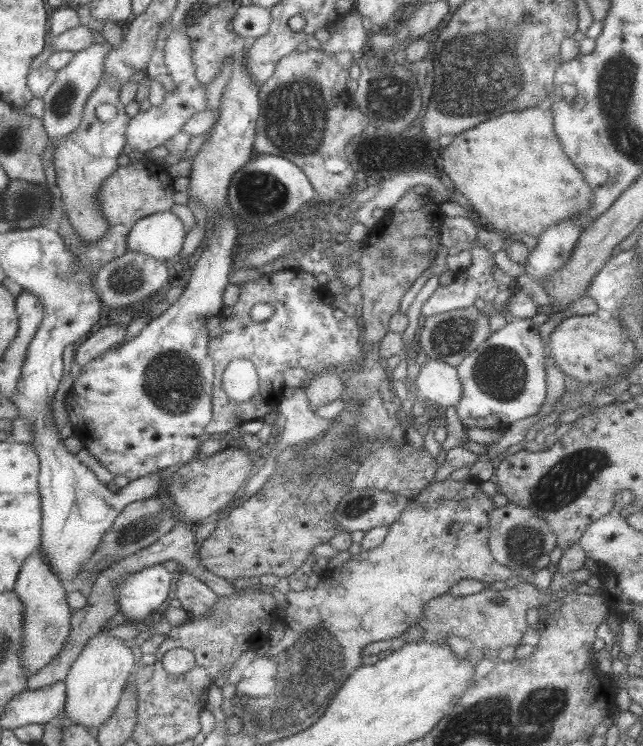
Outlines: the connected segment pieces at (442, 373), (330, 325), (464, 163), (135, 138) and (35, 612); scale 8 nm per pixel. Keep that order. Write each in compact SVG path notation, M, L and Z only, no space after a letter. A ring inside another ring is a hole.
M428 359L418 373L418 377L415 380L415 385L420 394L425 397L427 403L438 406L443 410L448 406L455 407L462 399L462 384L460 380L460 374L457 367L450 366L442 360Z
M284 269L279 272L264 270L260 278L244 282L240 301L232 307L224 308L219 316L223 333L212 339L211 352L218 360L214 404L216 417L207 428L207 435L216 436L242 426L249 420L263 420L272 411L278 411L285 400L286 371L304 367L316 376L338 364L348 364L366 360L368 350L363 347L364 330L360 330L357 319L347 318L343 322L334 317L337 296L328 286L322 284L319 276L302 269ZM258 304L272 305L275 309L271 319L256 322L252 318L252 308ZM236 359L250 359L256 363L261 375L261 390L250 401L230 400L220 402L220 387L225 385L225 373L229 364ZM226 412L226 414L218 414ZM234 413L234 417L232 414Z
M546 105L524 108L522 112L508 112L506 116L486 120L476 128L456 135L452 143L444 148L442 169L473 204L474 213L486 216L488 222L505 235L523 232L539 238L556 223L586 213L592 207L592 188L566 156L554 130L554 112Z
M172 31L172 35L166 42L166 62L178 87L174 93L168 92L165 95L165 102L162 105L152 106L147 111L142 111L131 121L129 144L144 153L170 142L176 134L180 134L184 130L190 119L210 108L208 90L204 83L198 80L198 72L196 72L198 68L192 58L192 52L194 52L192 38L184 31Z
M40 547L34 555L26 560L18 581L18 595L26 603L26 634L24 634L24 665L28 667L28 675L36 675L40 670L45 669L48 664L58 659L62 653L72 629L74 629L74 610L68 602L68 592L62 575L54 571L54 565L50 563L48 555Z

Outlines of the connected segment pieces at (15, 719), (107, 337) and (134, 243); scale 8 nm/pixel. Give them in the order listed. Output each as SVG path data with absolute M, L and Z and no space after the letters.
M67 680L58 681L42 690L30 688L10 702L1 726L4 730L16 730L32 724L59 723L62 713L66 711L68 700Z
M124 325L103 327L81 344L75 356L76 361L84 369L90 361L100 358L116 344L124 342L126 338L128 338L128 328Z
M172 210L151 214L132 228L130 252L140 252L166 262L184 250L188 231L182 217Z

